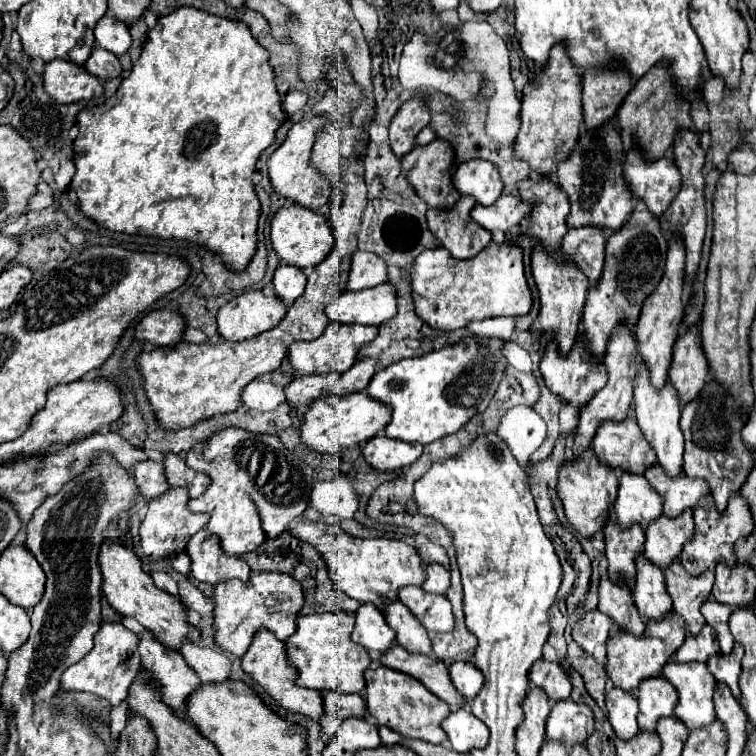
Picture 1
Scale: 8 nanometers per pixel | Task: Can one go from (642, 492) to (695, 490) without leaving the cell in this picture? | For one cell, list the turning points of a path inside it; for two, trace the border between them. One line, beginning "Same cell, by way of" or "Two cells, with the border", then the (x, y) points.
Two cells, with the border (644, 476), (645, 480), (648, 481), (648, 483), (653, 487), (653, 492), (656, 492), (657, 496), (661, 497), (663, 516)

